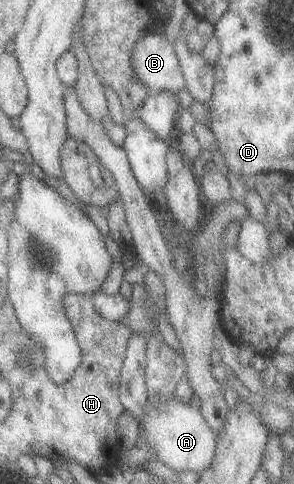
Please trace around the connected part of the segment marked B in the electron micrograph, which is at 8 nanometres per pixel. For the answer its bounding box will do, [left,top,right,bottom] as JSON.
[131,30,183,94]

